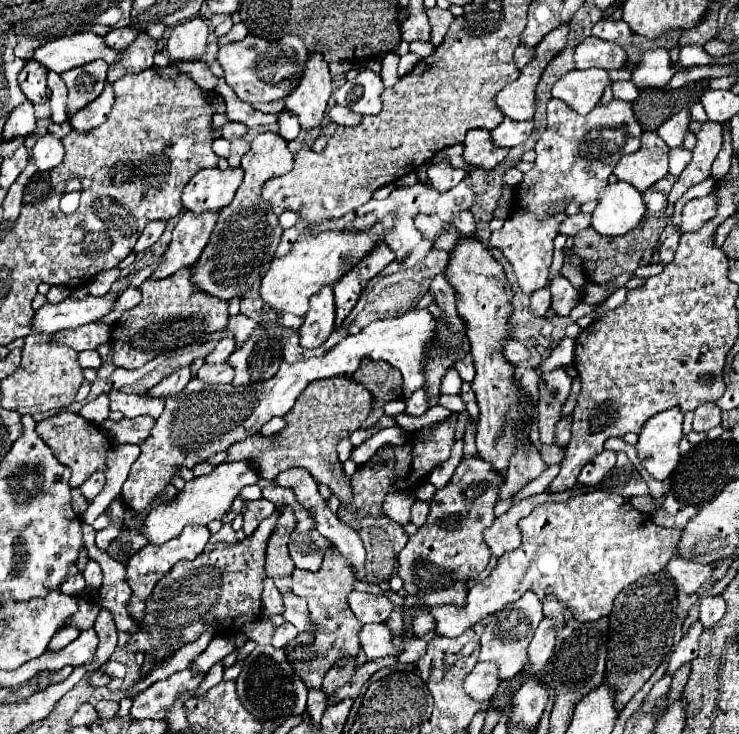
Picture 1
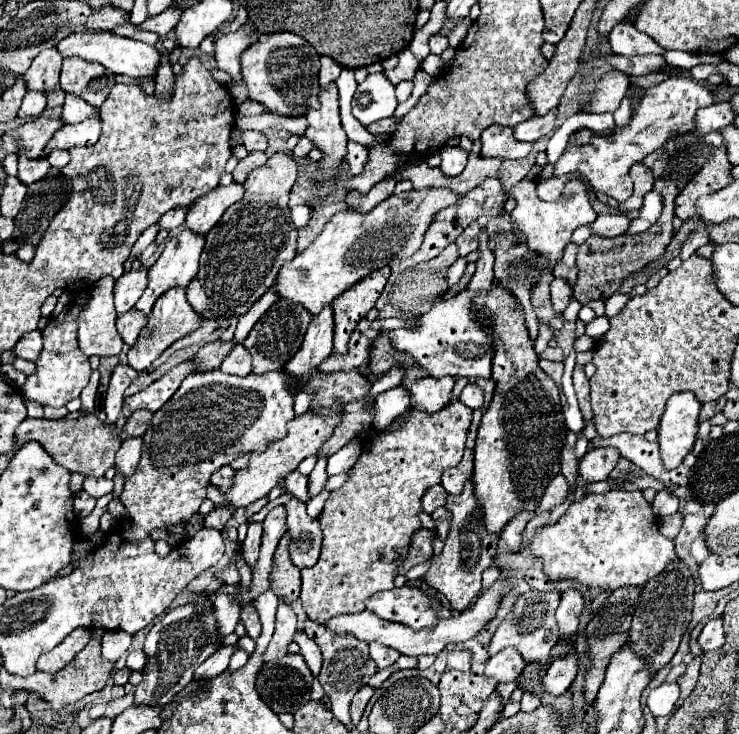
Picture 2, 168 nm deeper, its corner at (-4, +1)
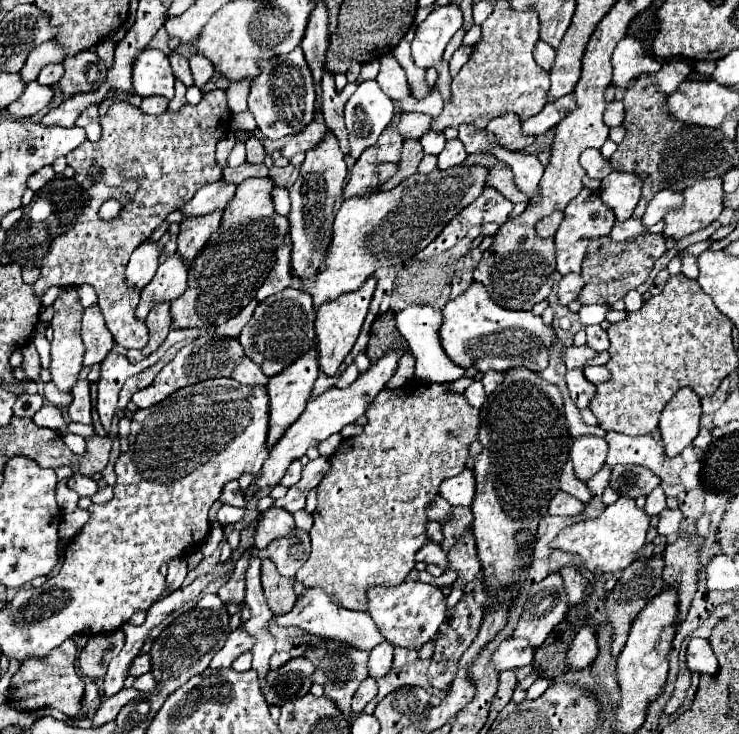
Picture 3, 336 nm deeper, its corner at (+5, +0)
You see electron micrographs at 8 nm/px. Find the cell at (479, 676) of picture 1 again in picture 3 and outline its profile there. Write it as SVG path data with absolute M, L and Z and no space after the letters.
M507 639L495 649L495 653L491 657L491 665L497 671L517 669L517 667L523 667L523 665L531 665L533 653L535 651L527 645L527 641L523 641L523 639Z

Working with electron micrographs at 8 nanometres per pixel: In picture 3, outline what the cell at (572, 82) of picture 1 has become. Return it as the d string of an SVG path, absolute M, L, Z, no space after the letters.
M609 101L605 109L605 123L607 127L615 127L623 123L623 103L621 101Z

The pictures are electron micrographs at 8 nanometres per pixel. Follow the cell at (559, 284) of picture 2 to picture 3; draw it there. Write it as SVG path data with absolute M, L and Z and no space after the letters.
M569 273L565 275L561 281L559 281L559 291L557 291L557 297L559 297L559 305L569 305L573 299L575 299L575 293L583 287L583 279L575 273Z

